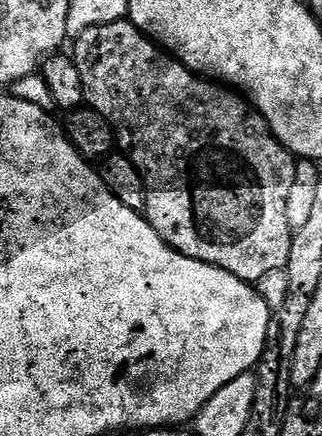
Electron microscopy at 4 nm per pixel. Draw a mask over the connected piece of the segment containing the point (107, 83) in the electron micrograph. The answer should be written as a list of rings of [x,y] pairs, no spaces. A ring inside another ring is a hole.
[[[119,17],[113,23],[98,24],[87,28],[77,34],[74,41],[76,41],[76,48],[70,52],[70,55],[82,77],[87,106],[101,115],[110,125],[119,150],[128,157],[143,176],[147,192],[146,218],[148,224],[162,236],[164,242],[180,252],[181,255],[222,269],[226,273],[238,277],[243,283],[256,285],[264,280],[266,273],[284,271],[289,266],[294,238],[294,228],[288,224],[286,217],[286,201],[290,197],[290,185],[294,185],[297,160],[292,152],[273,135],[267,120],[256,110],[255,106],[243,94],[189,71],[184,64],[173,59],[167,51],[153,43],[127,18]]]

